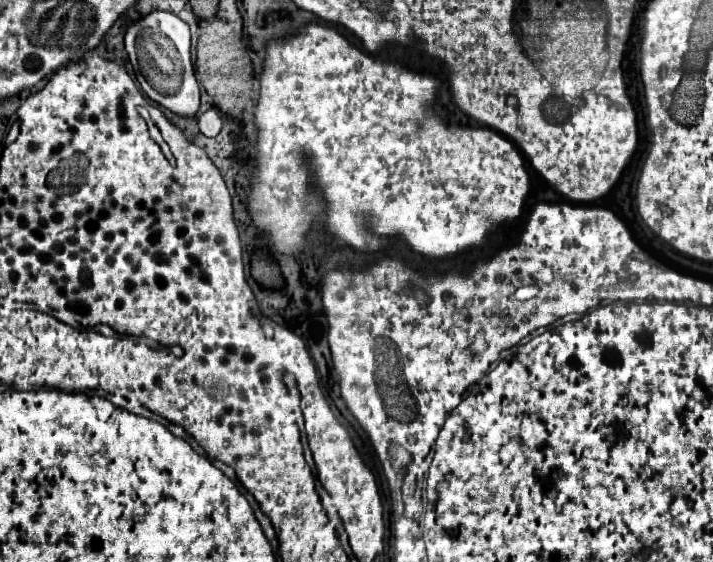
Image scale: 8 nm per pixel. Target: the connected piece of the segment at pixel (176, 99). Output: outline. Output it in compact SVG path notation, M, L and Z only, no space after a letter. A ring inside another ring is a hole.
M151 10L127 28L125 50L135 68L141 90L159 106L181 114L195 116L199 110L199 84L195 80L191 60L191 34L189 26L175 14L165 10Z

